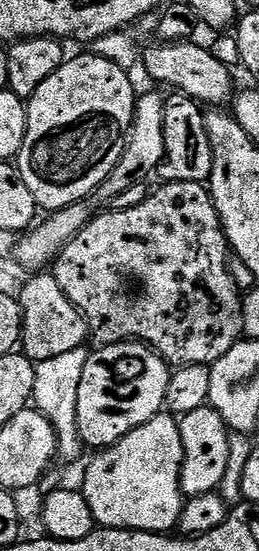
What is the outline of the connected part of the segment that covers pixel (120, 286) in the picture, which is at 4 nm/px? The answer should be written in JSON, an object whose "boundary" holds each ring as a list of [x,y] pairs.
{"boundary":[[[163,182],[159,187],[152,189],[148,193],[143,203],[137,204],[133,208],[125,208],[123,211],[108,209],[106,212],[96,213],[69,244],[59,254],[53,263],[53,273],[57,284],[61,284],[61,292],[69,296],[69,300],[77,309],[83,313],[87,319],[87,328],[90,341],[96,347],[112,346],[118,342],[136,342],[144,343],[151,347],[157,354],[162,354],[164,362],[172,367],[192,366],[201,364],[202,366],[212,366],[229,348],[233,348],[236,342],[240,341],[243,326],[243,299],[241,289],[235,283],[235,278],[231,275],[231,270],[227,267],[227,254],[229,258],[229,247],[227,237],[223,231],[223,225],[219,219],[219,213],[215,207],[215,201],[211,199],[211,191],[202,182]]]}

